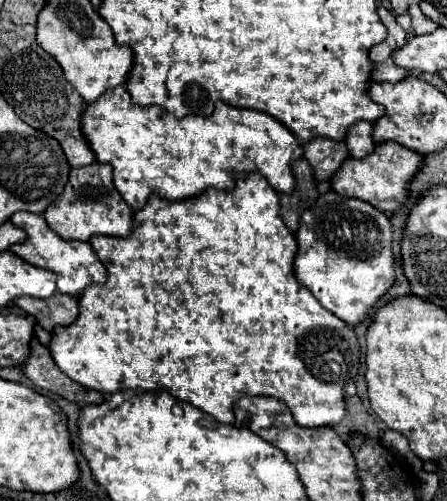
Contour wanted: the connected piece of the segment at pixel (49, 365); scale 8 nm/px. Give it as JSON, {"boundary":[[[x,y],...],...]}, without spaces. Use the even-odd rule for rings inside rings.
{"boundary":[[[33,337],[31,341],[31,357],[29,357],[29,363],[25,361],[23,371],[41,389],[57,393],[79,405],[89,403],[87,389],[71,381],[65,373],[61,373],[61,369],[57,369],[57,363],[53,361],[51,351],[45,345],[41,345],[37,337]]]}

